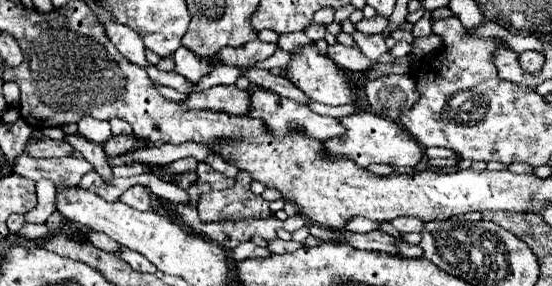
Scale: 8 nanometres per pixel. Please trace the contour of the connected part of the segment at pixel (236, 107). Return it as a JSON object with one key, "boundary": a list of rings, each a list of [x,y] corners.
{"boundary":[[[217,85],[201,93],[191,93],[183,105],[187,105],[189,109],[213,109],[231,115],[247,115],[249,97],[249,89],[239,89],[237,85]]]}

